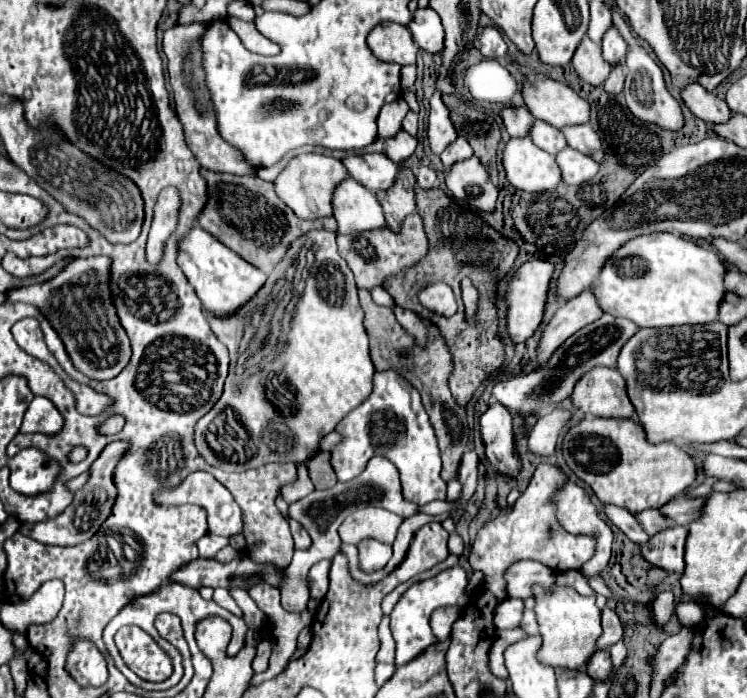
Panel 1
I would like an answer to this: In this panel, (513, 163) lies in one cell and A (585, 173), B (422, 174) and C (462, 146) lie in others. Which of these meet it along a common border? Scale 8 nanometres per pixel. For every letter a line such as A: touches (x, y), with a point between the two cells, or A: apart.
A: touches (559, 169)
B: apart
C: apart

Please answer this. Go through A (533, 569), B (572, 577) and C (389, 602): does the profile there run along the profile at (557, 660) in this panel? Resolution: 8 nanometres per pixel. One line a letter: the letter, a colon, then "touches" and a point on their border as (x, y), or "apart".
A: touches (540, 584)
B: touches (574, 588)
C: apart

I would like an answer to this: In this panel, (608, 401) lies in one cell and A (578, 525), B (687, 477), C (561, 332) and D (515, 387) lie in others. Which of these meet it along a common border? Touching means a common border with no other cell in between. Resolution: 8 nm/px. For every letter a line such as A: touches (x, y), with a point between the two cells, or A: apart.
A: apart
B: touches (610, 417)
C: apart
D: touches (585, 372)

